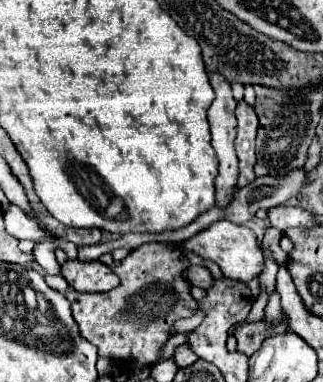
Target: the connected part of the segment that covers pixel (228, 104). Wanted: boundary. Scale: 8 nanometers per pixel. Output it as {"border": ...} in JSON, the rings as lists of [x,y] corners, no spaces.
{"border":[[[210,72],[210,84],[214,88],[214,102],[208,110],[208,120],[210,120],[210,130],[212,130],[212,146],[216,150],[218,156],[218,178],[216,178],[216,206],[218,208],[226,208],[234,196],[234,188],[236,188],[236,180],[238,180],[238,158],[234,154],[234,138],[236,138],[236,118],[234,118],[234,110],[236,110],[236,100],[232,98],[232,88],[228,84],[226,78],[220,76],[220,72]]]}

